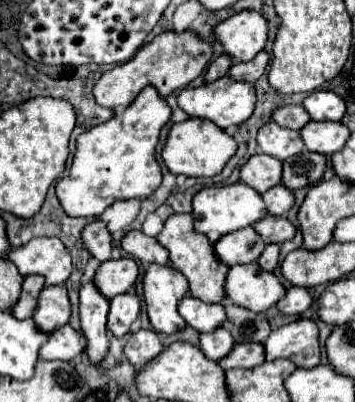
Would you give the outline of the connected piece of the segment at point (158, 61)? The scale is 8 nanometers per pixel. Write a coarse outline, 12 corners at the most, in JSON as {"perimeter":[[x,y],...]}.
{"perimeter":[[163,31],[105,71],[99,105],[125,109],[155,85],[161,97],[207,67],[213,45]]}

